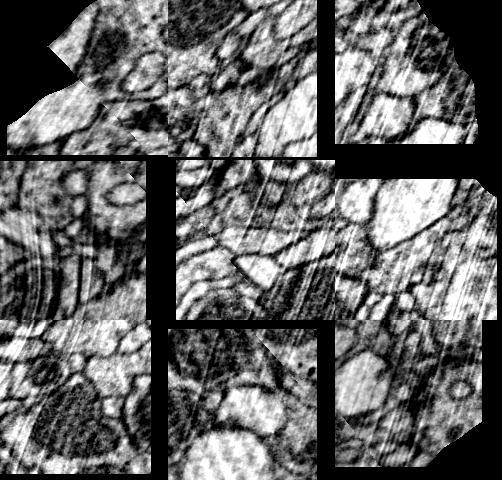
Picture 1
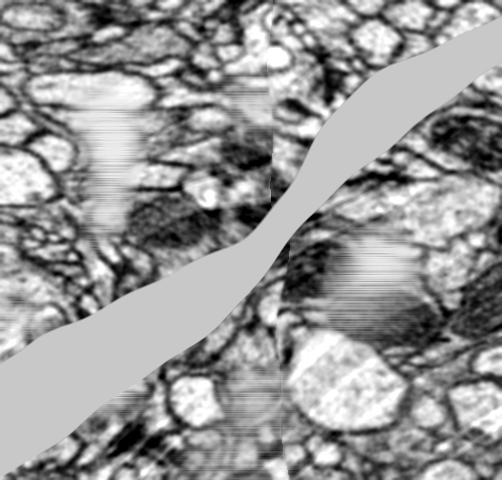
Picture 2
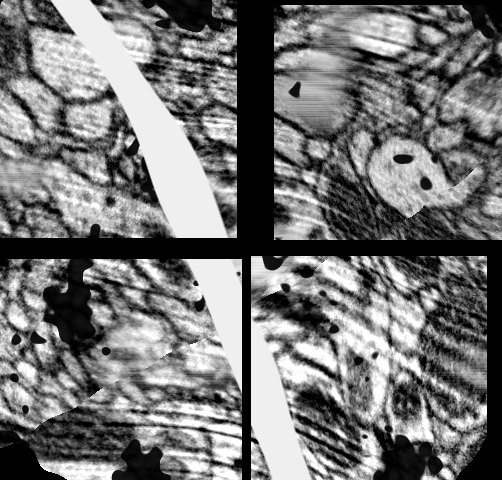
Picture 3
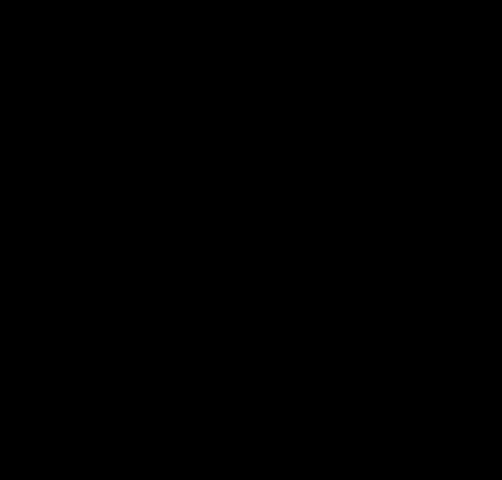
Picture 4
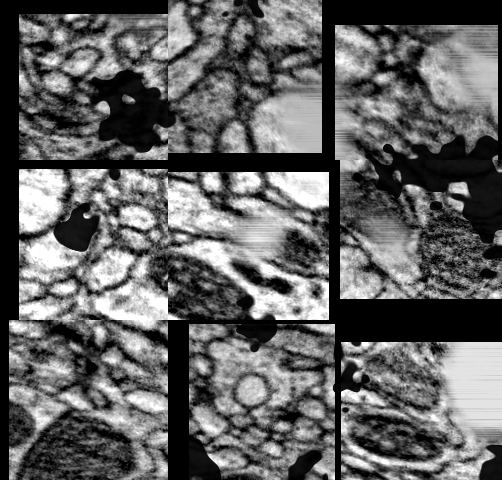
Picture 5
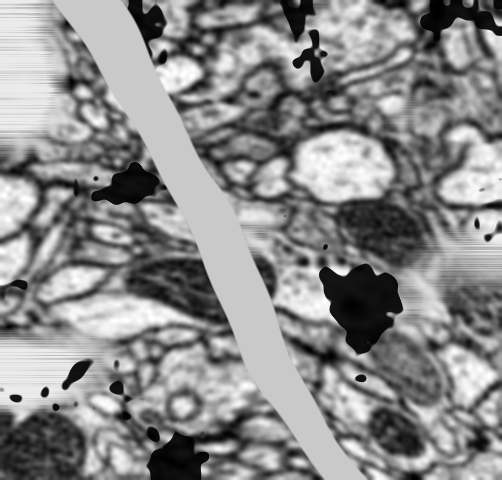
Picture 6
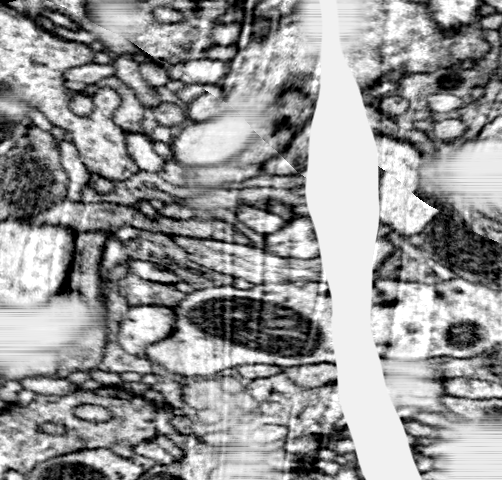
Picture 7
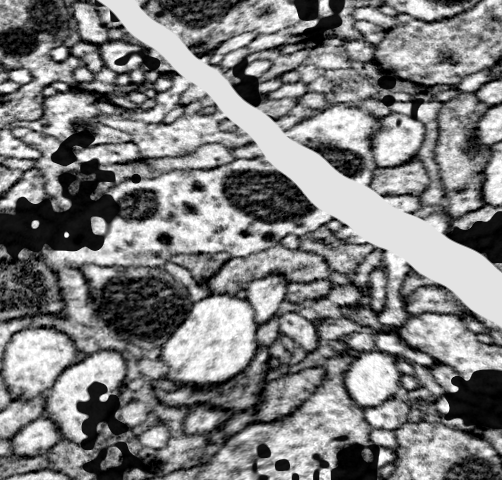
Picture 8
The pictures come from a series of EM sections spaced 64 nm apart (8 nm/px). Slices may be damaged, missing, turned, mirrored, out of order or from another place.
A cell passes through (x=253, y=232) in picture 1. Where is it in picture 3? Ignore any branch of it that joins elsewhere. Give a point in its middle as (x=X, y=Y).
(x=285, y=170)

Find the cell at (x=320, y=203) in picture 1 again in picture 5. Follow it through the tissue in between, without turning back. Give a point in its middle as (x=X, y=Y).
(x=136, y=217)

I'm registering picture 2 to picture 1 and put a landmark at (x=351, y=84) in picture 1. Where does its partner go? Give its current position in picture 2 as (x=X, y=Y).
(x=39, y=98)

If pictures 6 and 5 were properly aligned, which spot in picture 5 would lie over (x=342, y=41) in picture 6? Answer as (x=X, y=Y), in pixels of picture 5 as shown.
(x=300, y=14)

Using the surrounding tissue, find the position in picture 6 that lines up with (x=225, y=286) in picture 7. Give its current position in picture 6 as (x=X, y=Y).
(x=175, y=247)

